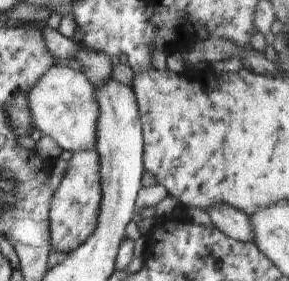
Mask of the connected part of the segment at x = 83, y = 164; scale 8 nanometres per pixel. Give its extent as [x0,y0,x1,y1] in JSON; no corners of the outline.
[49,149,102,255]

